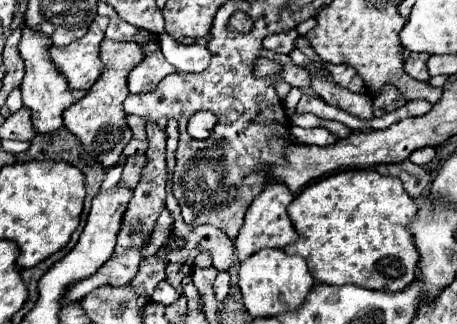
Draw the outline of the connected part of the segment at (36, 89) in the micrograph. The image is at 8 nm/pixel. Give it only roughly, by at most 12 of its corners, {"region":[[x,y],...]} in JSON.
{"region":[[22,22],[22,102],[36,132],[62,126],[76,100],[48,56],[52,40]]}

